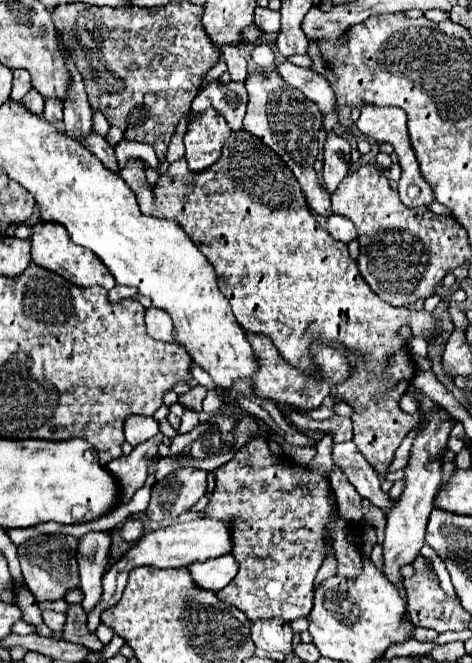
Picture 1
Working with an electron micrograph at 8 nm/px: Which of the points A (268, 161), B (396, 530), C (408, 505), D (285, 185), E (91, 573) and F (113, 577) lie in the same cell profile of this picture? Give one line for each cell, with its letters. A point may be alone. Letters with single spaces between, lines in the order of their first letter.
A D
B C
E
F

